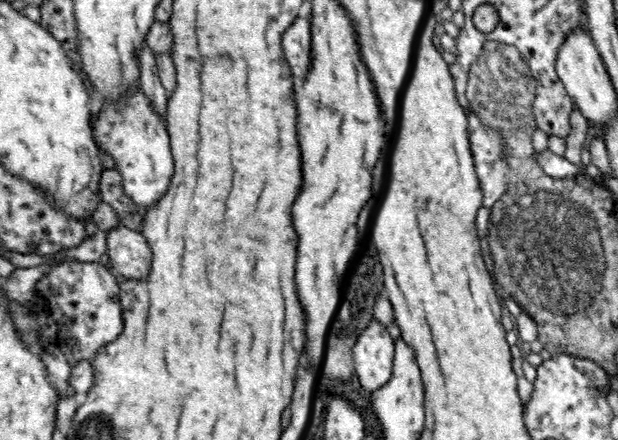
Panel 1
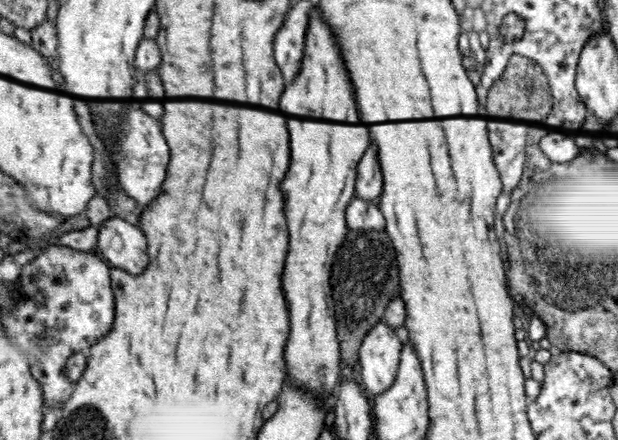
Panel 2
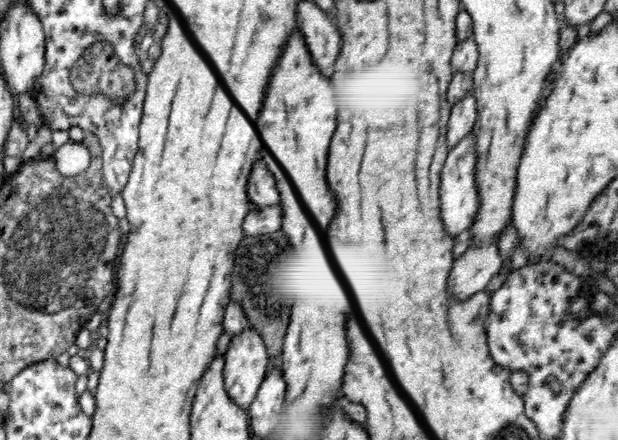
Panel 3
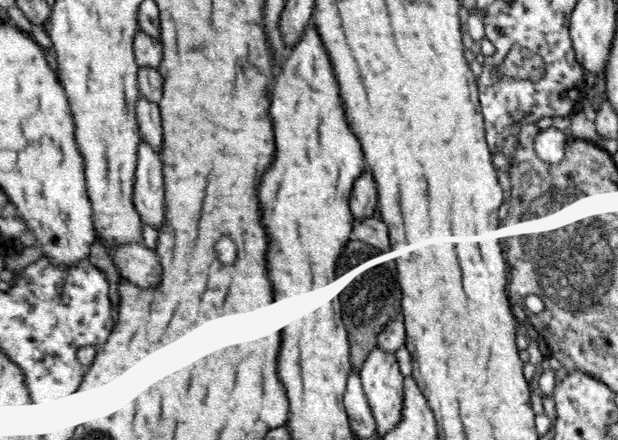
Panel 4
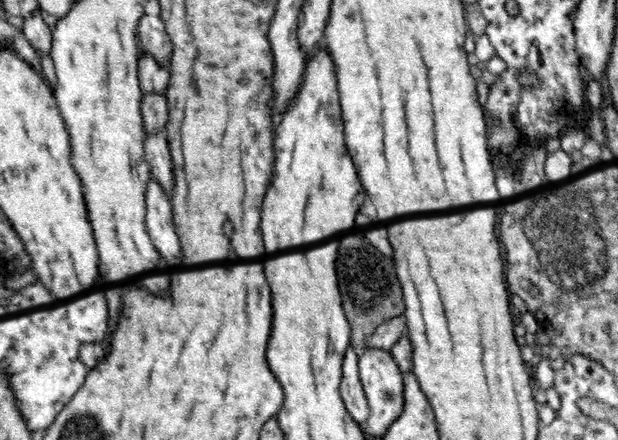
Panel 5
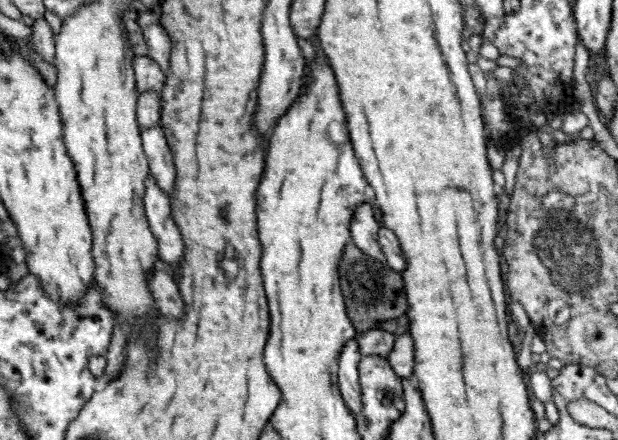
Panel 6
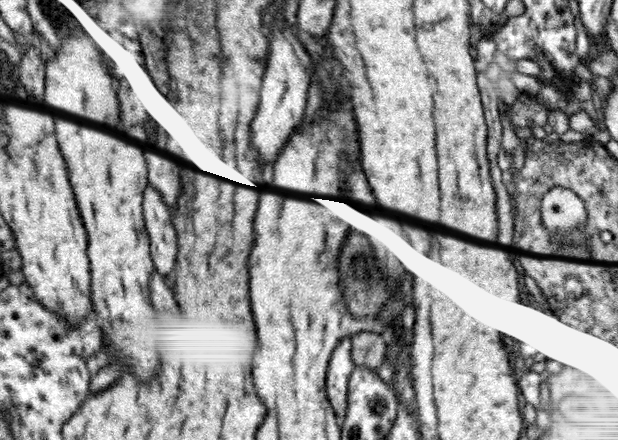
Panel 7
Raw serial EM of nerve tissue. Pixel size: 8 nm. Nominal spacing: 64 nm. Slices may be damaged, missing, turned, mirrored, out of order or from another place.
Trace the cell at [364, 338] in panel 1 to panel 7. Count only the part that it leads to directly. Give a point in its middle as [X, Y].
[373, 410]

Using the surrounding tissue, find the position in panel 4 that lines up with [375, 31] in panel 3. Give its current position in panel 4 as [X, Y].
[238, 16]

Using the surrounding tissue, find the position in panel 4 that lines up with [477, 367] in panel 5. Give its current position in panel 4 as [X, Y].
[477, 382]

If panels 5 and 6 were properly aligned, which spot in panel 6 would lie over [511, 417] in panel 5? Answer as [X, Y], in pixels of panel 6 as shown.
[507, 420]

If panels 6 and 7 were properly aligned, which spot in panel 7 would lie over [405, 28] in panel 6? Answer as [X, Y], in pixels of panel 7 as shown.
[416, 34]

